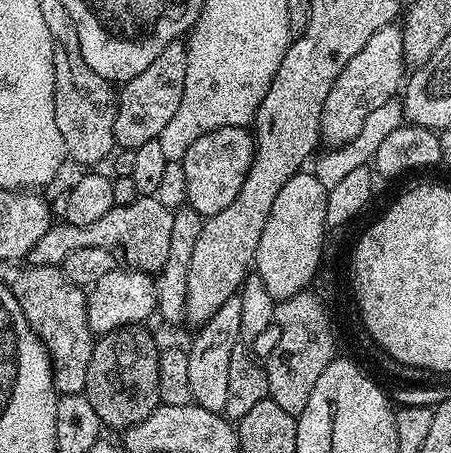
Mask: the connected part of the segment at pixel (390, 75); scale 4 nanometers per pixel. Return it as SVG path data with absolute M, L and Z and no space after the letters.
M393 24L378 28L378 32L374 32L374 36L370 36L366 45L350 60L350 64L338 72L338 80L334 80L334 88L330 88L330 96L326 96L326 104L322 108L321 139L325 143L329 142L327 145L332 148L352 141L361 131L370 112L381 108L401 93L405 78L406 63L400 26Z

